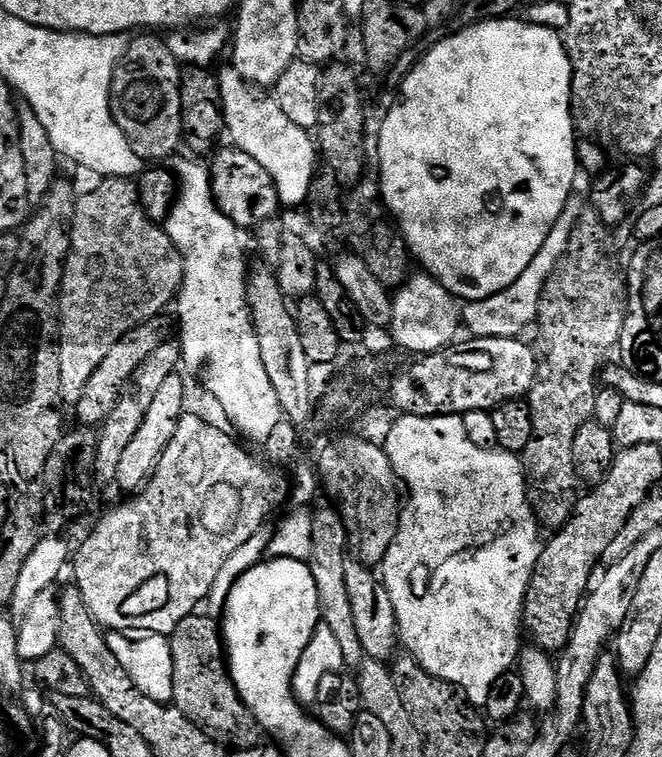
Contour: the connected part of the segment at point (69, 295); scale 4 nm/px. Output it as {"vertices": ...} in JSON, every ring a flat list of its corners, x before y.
{"vertices":[[109,176,98,186,98,190,90,194,79,197,76,202,76,213,72,223,72,245,68,261,64,263,64,277,60,283,60,365,62,366,62,394,61,401,65,405,75,406,78,398,82,398,82,390,86,390,86,382,90,382,90,374,98,370,102,358,106,358,107,352,114,347,114,342,118,342,129,332,134,332,142,322,154,319,155,316,161,315,165,310,164,307,171,305,175,301,180,287,184,284,184,259,179,250,174,246,174,242,168,237,167,231,161,225,156,224,146,214,140,205,138,192,135,183,126,176]]}

